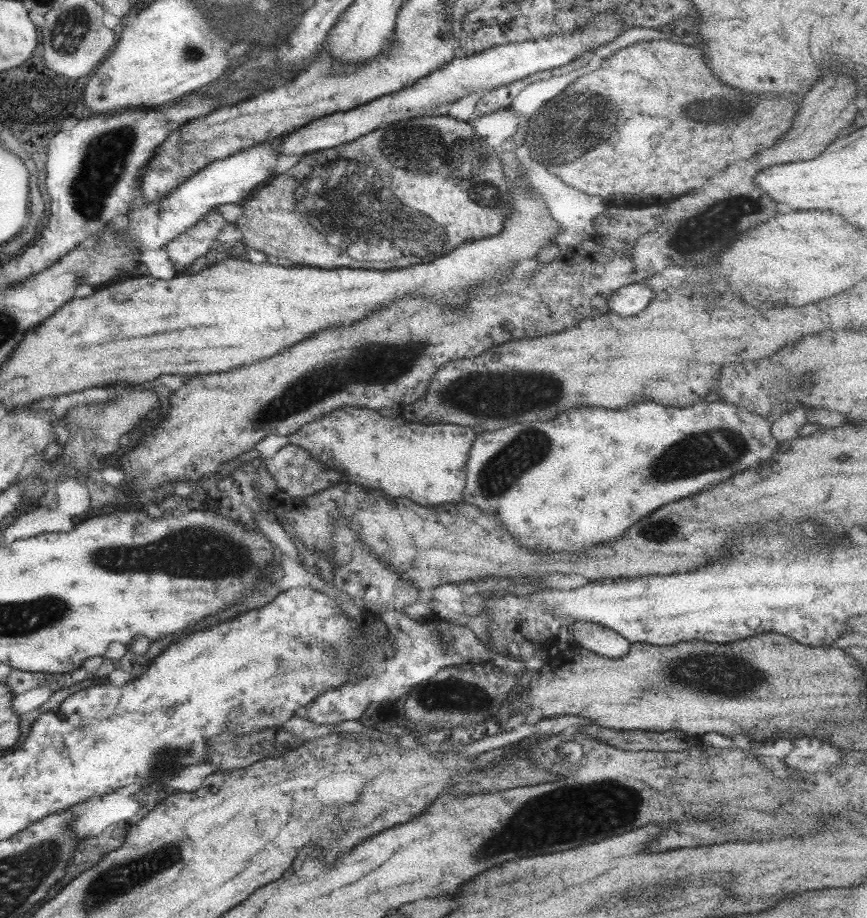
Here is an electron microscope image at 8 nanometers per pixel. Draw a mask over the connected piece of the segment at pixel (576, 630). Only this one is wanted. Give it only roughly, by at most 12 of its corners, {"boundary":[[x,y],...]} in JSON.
{"boundary":[[573,619],[569,632],[578,647],[608,659],[627,654],[620,634]]}

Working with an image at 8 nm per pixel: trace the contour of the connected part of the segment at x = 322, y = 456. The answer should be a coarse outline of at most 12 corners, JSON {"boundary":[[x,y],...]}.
{"boundary":[[342,407],[286,436],[419,506],[462,500],[476,433]]}

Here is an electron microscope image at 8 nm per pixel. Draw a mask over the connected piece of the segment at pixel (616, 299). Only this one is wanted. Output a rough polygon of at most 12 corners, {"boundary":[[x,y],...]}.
{"boundary":[[643,283],[626,284],[606,298],[617,316],[641,312],[654,294]]}

